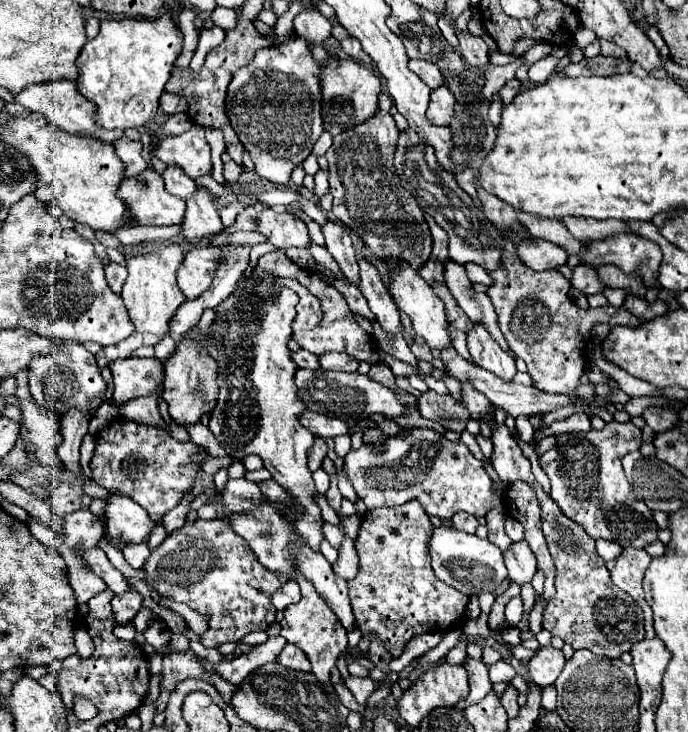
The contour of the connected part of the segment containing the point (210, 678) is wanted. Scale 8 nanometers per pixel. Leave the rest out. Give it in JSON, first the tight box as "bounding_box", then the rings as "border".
{"bounding_box":[156,650,238,712],"border":[[[186,650],[186,652],[168,652],[164,656],[164,662],[162,662],[162,684],[160,684],[160,696],[156,700],[156,710],[158,712],[164,712],[166,704],[168,704],[168,698],[172,694],[172,690],[182,682],[182,680],[188,680],[188,678],[198,678],[198,680],[206,680],[208,684],[216,686],[220,696],[224,698],[224,702],[228,702],[228,698],[232,698],[232,694],[236,694],[238,690],[238,684],[228,684],[224,682],[224,678],[220,678],[216,672],[208,672],[204,670],[200,658],[192,652],[192,650]]]}

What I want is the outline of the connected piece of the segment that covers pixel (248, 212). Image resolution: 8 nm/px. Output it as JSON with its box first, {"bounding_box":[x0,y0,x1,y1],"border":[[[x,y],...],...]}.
{"bounding_box":[226,202,266,232],"border":[[[256,202],[254,206],[248,206],[244,212],[240,212],[238,214],[238,218],[236,218],[236,224],[232,226],[232,228],[228,228],[226,232],[236,232],[236,230],[256,230],[256,226],[254,226],[254,216],[260,212],[260,210],[264,210],[266,206],[264,204],[260,204],[260,202]]]}

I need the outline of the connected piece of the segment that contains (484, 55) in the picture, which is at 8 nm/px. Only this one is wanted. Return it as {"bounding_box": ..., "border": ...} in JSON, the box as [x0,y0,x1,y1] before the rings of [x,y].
{"bounding_box":[458,32,488,68],"border":[[[458,32],[458,40],[460,40],[460,54],[462,58],[472,66],[472,68],[484,68],[488,64],[488,48],[486,42],[482,38],[476,38],[472,34],[462,34]]]}

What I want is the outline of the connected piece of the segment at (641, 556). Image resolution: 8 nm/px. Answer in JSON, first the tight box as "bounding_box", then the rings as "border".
{"bounding_box":[612,548,654,638],"border":[[[624,548],[622,554],[616,558],[616,566],[612,570],[612,580],[618,588],[628,592],[644,610],[644,628],[646,628],[646,638],[654,638],[654,618],[648,602],[644,600],[644,590],[642,590],[642,578],[644,570],[650,564],[650,556],[642,548]]]}

